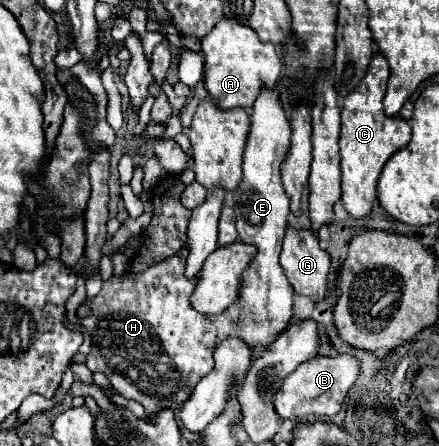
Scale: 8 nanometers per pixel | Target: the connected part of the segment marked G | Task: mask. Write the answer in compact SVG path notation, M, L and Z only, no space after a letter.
M292 228L286 230L286 238L282 244L282 254L280 254L280 266L296 294L308 296L314 302L324 300L328 270L330 270L330 256L318 246L318 238L310 230L292 230Z

